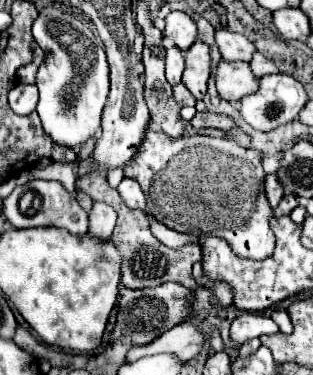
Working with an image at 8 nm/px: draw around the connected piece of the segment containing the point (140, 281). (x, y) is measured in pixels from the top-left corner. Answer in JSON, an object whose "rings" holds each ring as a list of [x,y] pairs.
{"rings":[[[90,176],[76,180],[76,188],[86,192],[94,202],[106,202],[118,212],[118,222],[112,234],[112,242],[122,254],[122,284],[126,288],[148,288],[158,286],[162,282],[178,282],[190,290],[198,288],[198,284],[192,278],[192,264],[200,260],[200,246],[196,242],[190,242],[182,246],[180,250],[164,246],[150,230],[150,218],[144,210],[130,210],[118,196],[114,188],[108,186],[106,178],[102,176]]]}

